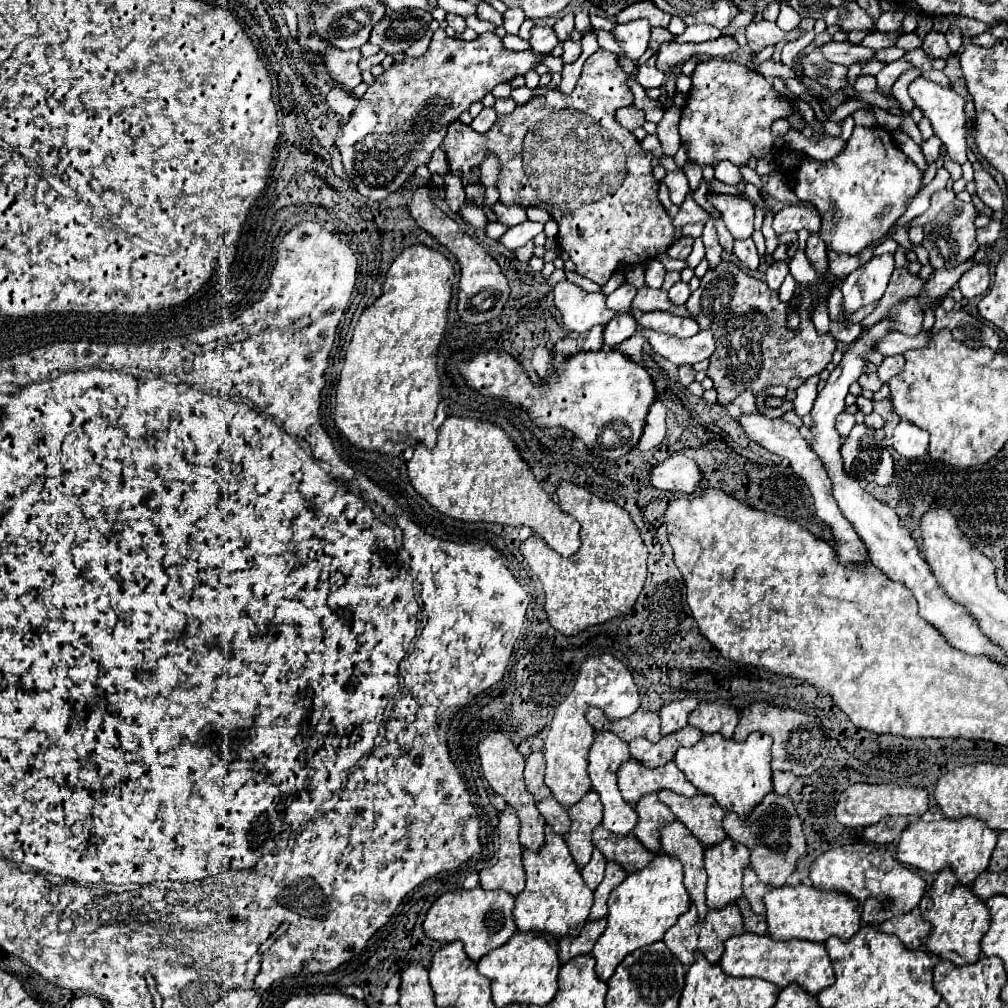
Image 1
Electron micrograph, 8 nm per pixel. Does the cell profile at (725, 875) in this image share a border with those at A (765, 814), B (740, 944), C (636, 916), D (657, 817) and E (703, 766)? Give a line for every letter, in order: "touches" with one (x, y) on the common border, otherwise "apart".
A: touches (742, 845)
B: apart
C: apart
D: apart
E: apart

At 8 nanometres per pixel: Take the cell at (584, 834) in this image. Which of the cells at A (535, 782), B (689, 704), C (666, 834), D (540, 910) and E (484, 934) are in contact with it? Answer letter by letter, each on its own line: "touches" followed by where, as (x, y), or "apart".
A: apart
B: apart
C: apart
D: touches (570, 853)
E: apart

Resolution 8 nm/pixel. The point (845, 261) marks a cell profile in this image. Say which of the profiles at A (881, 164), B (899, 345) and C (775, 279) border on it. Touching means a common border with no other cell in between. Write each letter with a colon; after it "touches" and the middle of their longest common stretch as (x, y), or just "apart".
A: touches (847, 253)
B: apart
C: apart

